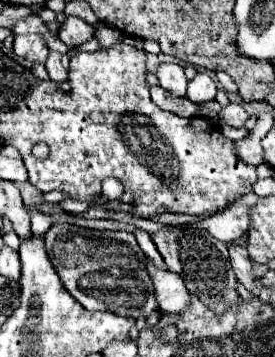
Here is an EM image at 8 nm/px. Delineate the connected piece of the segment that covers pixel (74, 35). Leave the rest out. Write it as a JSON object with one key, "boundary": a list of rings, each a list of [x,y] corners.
{"boundary":[[[67,17],[63,29],[59,31],[59,39],[63,43],[75,47],[75,45],[81,45],[81,43],[89,41],[93,37],[93,33],[95,33],[95,29],[89,23],[85,23],[83,19],[79,19],[79,17]]]}

